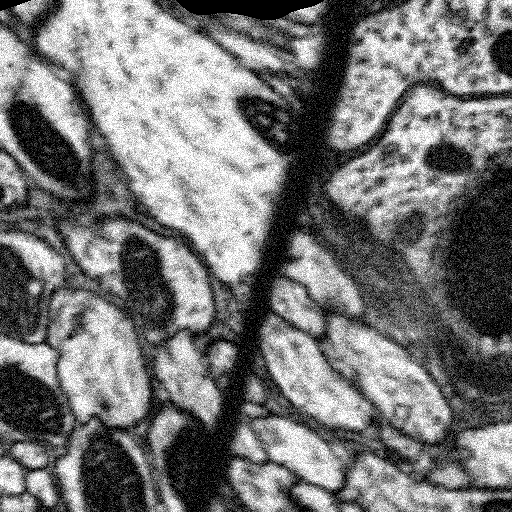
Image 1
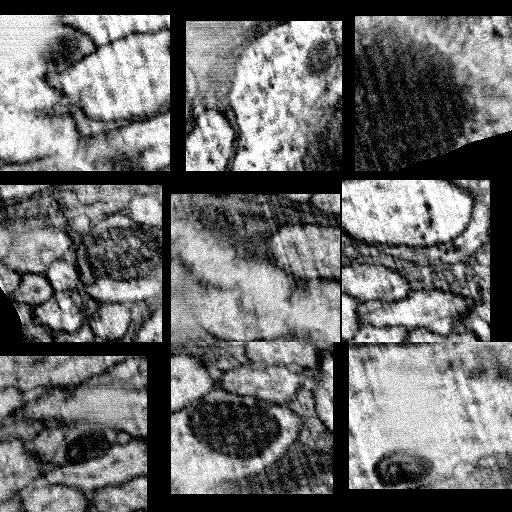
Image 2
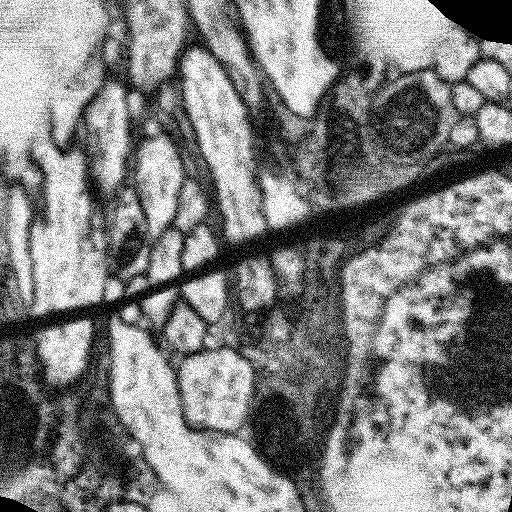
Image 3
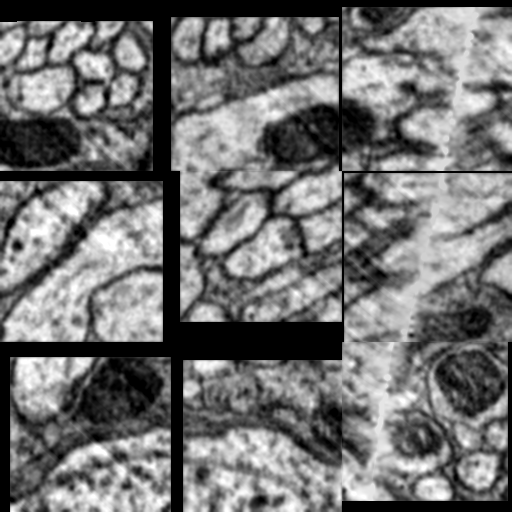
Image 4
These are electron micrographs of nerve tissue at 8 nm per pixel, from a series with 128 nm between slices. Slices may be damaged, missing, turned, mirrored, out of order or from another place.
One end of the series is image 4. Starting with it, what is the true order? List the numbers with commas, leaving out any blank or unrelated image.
4, 3, 2, 1

